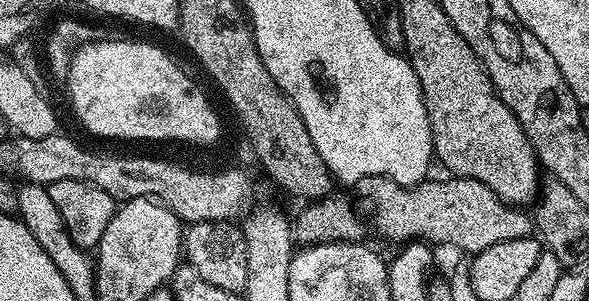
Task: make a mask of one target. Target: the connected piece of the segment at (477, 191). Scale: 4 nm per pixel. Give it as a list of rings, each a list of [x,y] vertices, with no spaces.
[[[446,176],[446,181],[426,179],[408,187],[395,183],[390,177],[373,179],[369,185],[369,197],[373,200],[373,225],[389,241],[412,243],[418,239],[437,245],[454,245],[468,255],[476,255],[495,243],[507,243],[511,239],[523,239],[534,232],[534,218],[524,208],[508,205],[491,187],[483,187],[475,179]]]

